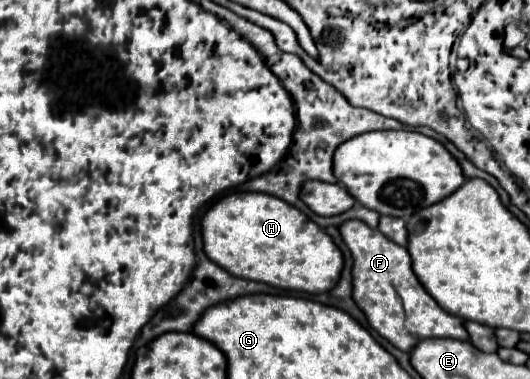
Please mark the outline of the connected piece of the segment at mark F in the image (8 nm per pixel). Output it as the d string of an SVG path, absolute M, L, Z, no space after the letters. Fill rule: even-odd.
M361 220L345 222L339 232L353 256L353 300L365 312L369 326L383 338L403 352L411 352L427 338L469 340L465 320L445 312L417 280L407 248L391 242L379 230L369 228Z

